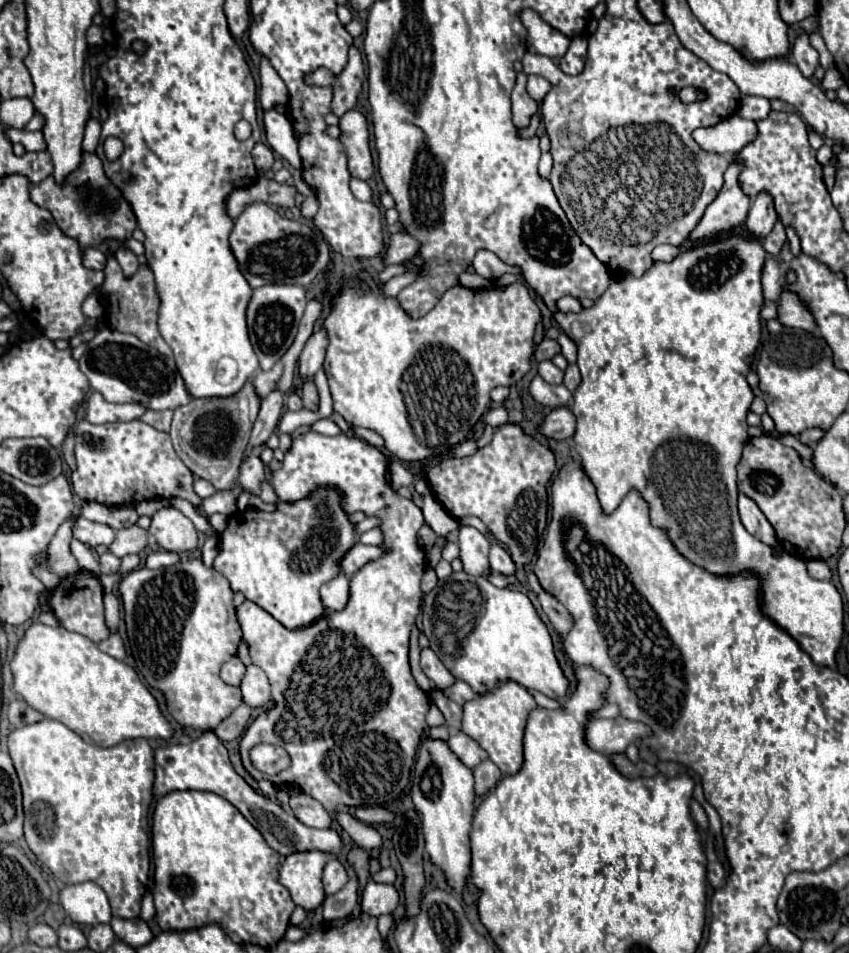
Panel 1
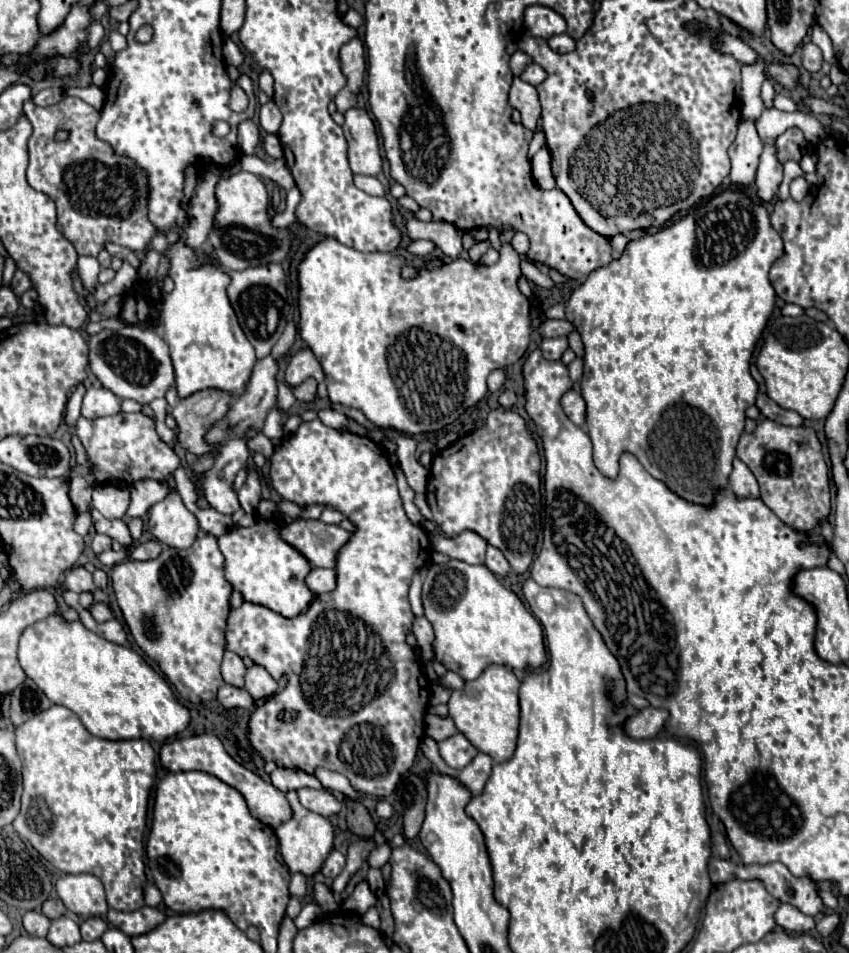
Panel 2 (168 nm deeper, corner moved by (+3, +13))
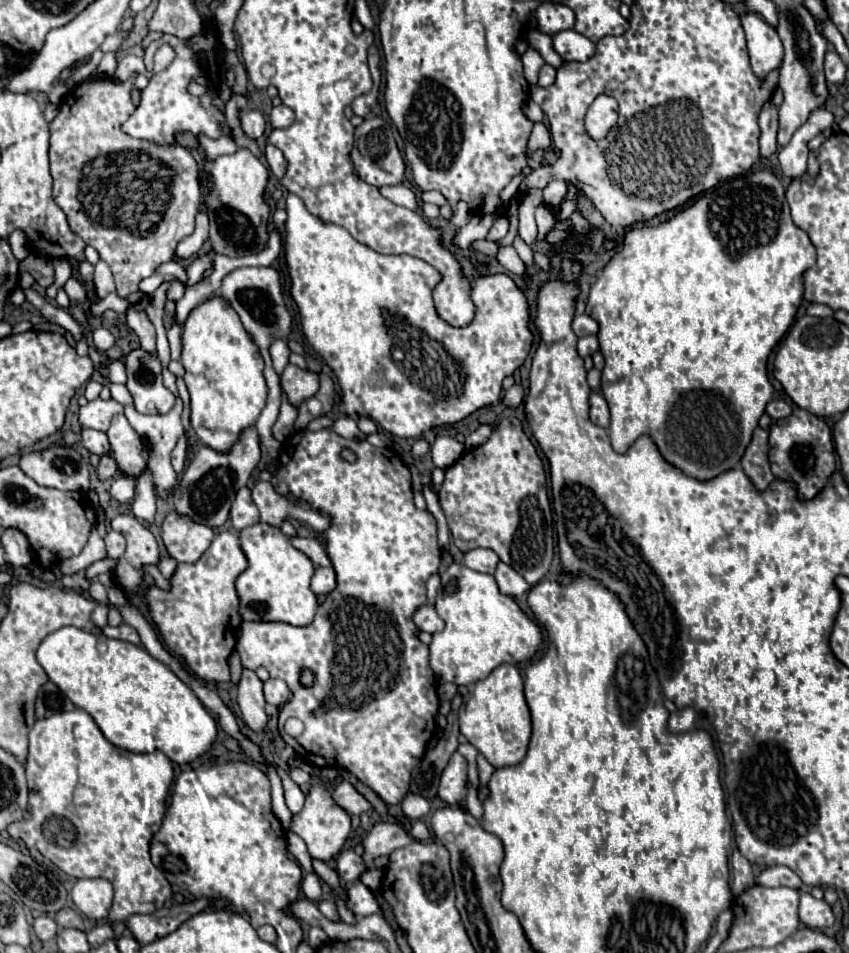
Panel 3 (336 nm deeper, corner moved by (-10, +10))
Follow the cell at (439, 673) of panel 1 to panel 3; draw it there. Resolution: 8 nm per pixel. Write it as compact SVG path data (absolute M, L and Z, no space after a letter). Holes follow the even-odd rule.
M422 605L416 613L414 613L414 623L420 631L426 631L426 633L438 633L444 629L444 621L436 615L434 607L430 605Z

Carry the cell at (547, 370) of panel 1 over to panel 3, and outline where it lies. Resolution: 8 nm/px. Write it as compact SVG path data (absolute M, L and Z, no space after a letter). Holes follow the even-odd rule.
M588 335L588 337L578 339L578 355L580 355L580 357L592 355L596 349L598 349L598 339L596 339L596 335Z

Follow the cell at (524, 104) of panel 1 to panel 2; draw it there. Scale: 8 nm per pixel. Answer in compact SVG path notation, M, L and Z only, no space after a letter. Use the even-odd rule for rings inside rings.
M515 78L509 90L509 102L521 112L521 124L529 130L535 130L541 118L541 106L535 86L523 82L521 78Z

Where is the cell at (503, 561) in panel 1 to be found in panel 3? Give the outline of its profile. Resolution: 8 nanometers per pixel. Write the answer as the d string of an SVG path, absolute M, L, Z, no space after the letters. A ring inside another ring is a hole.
M502 561L498 563L494 577L496 577L496 583L498 583L500 591L506 593L506 595L512 595L512 597L518 597L518 595L522 595L530 589L530 585L522 579L522 575L516 573L510 565L506 565Z

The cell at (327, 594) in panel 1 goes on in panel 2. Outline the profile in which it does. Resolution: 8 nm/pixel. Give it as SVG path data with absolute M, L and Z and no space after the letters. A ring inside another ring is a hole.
M311 568L311 572L305 578L305 584L317 596L325 594L325 592L333 592L333 588L335 588L335 572L325 570L325 568Z

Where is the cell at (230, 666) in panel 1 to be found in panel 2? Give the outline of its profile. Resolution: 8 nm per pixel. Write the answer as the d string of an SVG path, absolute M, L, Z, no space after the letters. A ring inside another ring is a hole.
M225 652L223 656L223 664L221 664L221 674L223 674L223 680L231 686L237 686L237 688L243 688L243 678L245 678L245 664L243 660L235 654L235 652Z

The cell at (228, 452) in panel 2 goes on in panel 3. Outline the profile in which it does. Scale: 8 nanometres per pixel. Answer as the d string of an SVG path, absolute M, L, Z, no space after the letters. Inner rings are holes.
M242 487L236 493L236 499L234 499L232 509L230 509L230 519L232 519L232 527L236 531L240 531L248 525L256 525L260 521L258 507L254 507L254 501L252 501L252 495L250 495L248 487Z

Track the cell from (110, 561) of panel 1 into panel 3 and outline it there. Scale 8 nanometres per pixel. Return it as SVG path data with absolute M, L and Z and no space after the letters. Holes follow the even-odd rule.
M108 531L106 537L104 537L104 541L106 541L106 551L108 551L108 557L110 557L110 559L120 559L120 557L124 555L126 541L122 539L120 533Z

